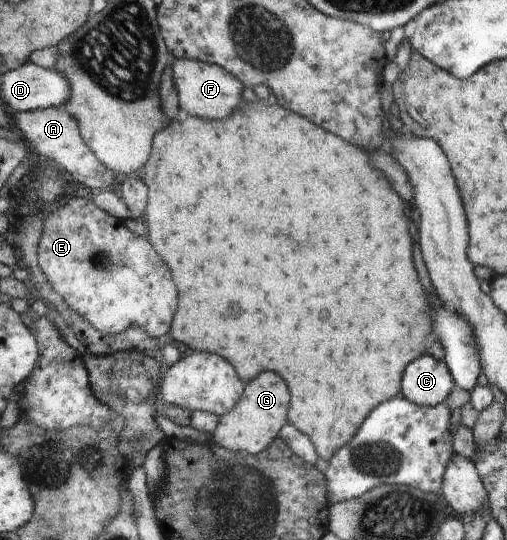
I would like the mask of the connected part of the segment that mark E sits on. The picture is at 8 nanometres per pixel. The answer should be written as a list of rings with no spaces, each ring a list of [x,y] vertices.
[[[67,196],[59,207],[45,212],[43,233],[38,245],[38,266],[69,307],[103,334],[116,336],[130,328],[139,328],[158,339],[171,327],[171,319],[177,309],[177,289],[167,265],[153,251],[147,239],[131,232],[124,220],[98,208],[92,196],[85,199]]]

